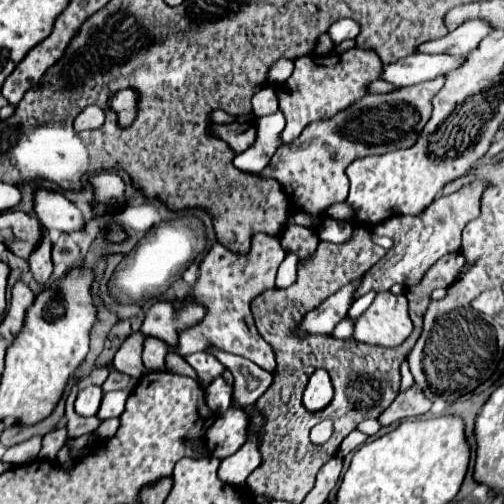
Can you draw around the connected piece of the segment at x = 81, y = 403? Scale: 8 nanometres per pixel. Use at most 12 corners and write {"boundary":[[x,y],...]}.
{"boundary":[[98,385],[80,389],[76,413],[82,417],[96,415],[102,399]]}

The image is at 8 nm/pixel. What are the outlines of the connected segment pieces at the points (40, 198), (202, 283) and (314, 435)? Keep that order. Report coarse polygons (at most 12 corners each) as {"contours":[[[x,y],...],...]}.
{"contours":[[[34,191],[34,215],[48,231],[84,227],[62,193]],[[252,235],[240,255],[216,242],[192,293],[208,305],[180,355],[214,345],[274,372],[250,301],[275,288],[286,251]],[[324,420],[310,430],[310,440],[324,444],[333,433],[331,420]]]}

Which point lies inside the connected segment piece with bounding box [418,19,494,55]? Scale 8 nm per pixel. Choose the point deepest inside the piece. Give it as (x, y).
(465, 38)

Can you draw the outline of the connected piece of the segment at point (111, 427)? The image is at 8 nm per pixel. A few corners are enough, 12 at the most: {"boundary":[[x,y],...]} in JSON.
{"boundary":[[120,419],[102,421],[94,435],[110,439],[120,427]]}

